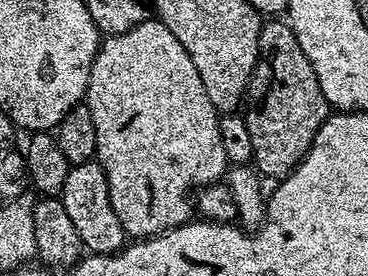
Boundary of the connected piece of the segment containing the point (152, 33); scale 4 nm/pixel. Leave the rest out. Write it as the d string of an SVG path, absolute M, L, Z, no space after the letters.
M148 17L142 23L137 23L119 35L111 35L101 40L98 55L92 61L92 69L88 77L88 89L84 106L92 113L92 125L96 125L96 161L104 169L108 177L108 189L112 197L112 209L116 209L116 217L120 217L120 225L124 225L127 236L135 240L149 239L152 235L163 235L181 223L191 222L192 192L201 189L208 183L219 182L228 170L224 145L220 145L220 113L208 101L208 93L204 93L204 81L200 81L200 73L196 73L196 65L192 65L192 57L172 32L158 22L157 18Z

